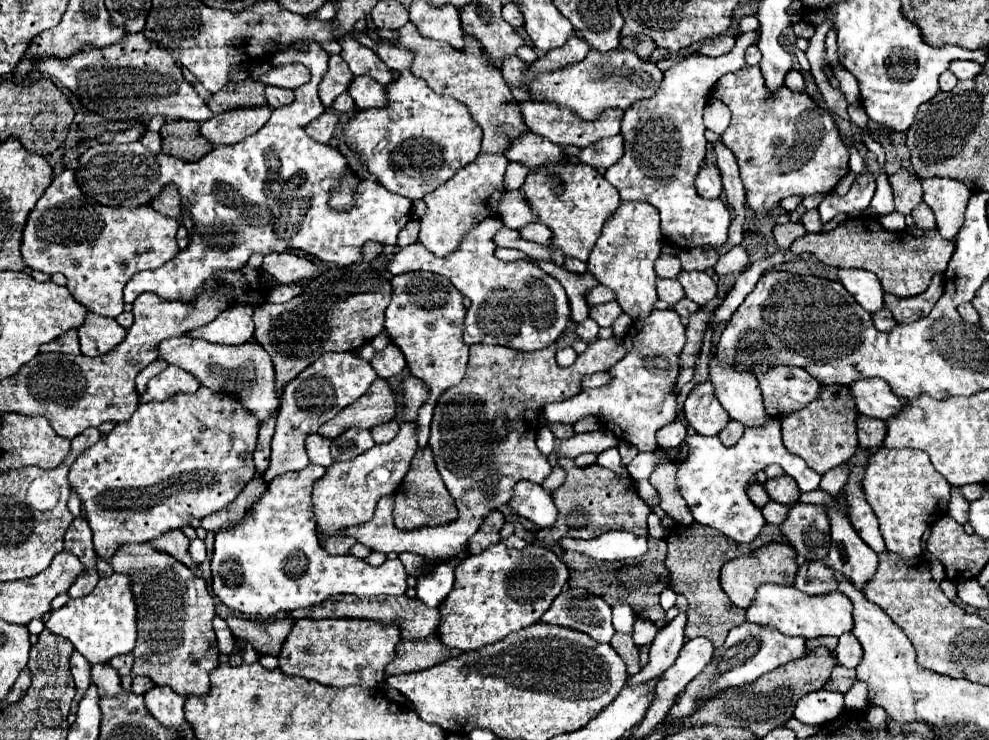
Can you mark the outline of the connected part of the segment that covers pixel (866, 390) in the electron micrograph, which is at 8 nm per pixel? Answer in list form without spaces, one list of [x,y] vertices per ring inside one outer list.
[[[878,377],[874,379],[864,379],[864,381],[854,381],[850,385],[852,397],[856,401],[856,409],[862,415],[876,417],[886,421],[894,413],[902,409],[902,399],[896,397],[886,381],[880,381]]]

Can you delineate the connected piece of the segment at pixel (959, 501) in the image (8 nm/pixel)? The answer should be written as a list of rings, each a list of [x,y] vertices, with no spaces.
[[[952,487],[952,495],[950,495],[950,503],[948,503],[948,515],[958,521],[960,525],[964,525],[968,521],[968,507],[970,501],[964,499],[960,487]]]

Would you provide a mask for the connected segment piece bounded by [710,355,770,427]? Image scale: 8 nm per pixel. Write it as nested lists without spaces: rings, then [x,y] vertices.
[[[714,355],[710,361],[710,381],[720,405],[744,427],[762,425],[770,419],[764,413],[758,379],[750,371],[740,371]]]

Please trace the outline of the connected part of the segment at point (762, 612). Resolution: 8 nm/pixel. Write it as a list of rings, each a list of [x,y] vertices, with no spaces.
[[[764,583],[756,591],[756,599],[752,601],[752,605],[746,609],[746,619],[750,623],[776,629],[784,635],[800,635],[806,639],[820,635],[840,637],[844,631],[852,629],[852,603],[840,591],[826,593],[824,597],[808,597],[792,585]]]

